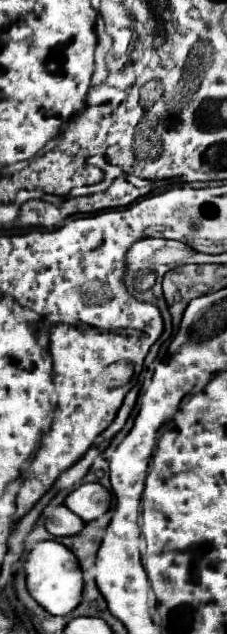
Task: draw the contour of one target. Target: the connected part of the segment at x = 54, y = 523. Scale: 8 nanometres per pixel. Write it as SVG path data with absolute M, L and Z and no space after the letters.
M56 506L56 508L48 508L44 512L44 524L46 530L56 536L56 538L64 538L64 536L76 536L84 530L84 520L80 516L76 516L72 510L68 510L66 506Z

